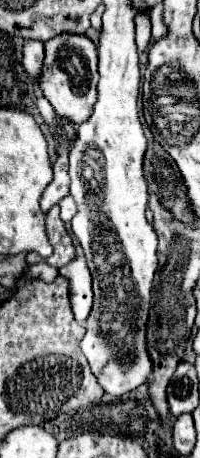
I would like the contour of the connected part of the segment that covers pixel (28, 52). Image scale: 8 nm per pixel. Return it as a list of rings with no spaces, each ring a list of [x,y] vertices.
[[[25,40],[25,46],[23,46],[23,68],[27,70],[29,76],[39,78],[41,66],[43,66],[43,42]]]

